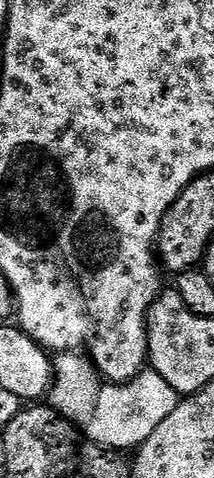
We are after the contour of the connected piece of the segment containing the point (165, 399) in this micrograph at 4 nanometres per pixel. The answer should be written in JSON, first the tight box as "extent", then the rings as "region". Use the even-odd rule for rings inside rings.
{"extent":[50,352,181,453],"region":[[[63,352],[54,359],[54,378],[50,392],[51,406],[64,419],[70,420],[92,443],[117,453],[138,449],[174,413],[181,396],[166,385],[164,378],[151,369],[134,376],[129,383],[109,383],[96,370],[95,363],[87,354]]]}

